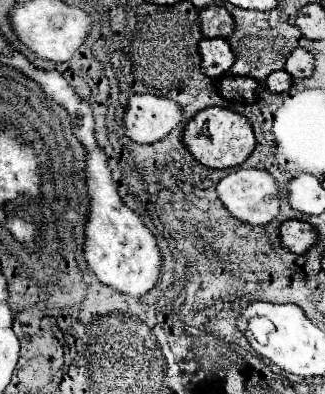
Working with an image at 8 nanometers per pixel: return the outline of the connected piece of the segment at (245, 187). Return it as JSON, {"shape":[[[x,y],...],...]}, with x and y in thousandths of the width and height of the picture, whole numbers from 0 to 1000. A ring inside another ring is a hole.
{"shape":[[[729,429],[729,434],[705,439],[692,454],[674,459],[668,490],[717,551],[729,551],[754,566],[772,566],[772,571],[822,571],[840,556],[852,556],[852,546],[865,536],[858,470],[834,439],[803,434],[803,429]]]}

